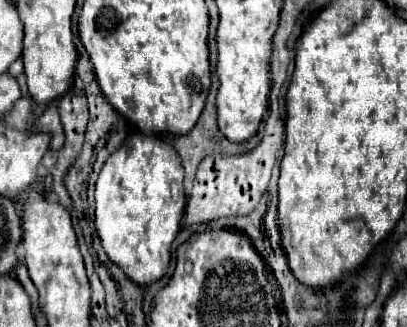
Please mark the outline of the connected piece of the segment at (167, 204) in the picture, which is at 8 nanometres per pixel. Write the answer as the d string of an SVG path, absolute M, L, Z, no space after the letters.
M139 130L131 132L121 148L117 148L103 164L97 184L95 184L95 226L101 238L101 246L111 262L123 268L123 272L139 286L147 286L159 280L171 258L171 244L179 232L183 210L185 210L185 190L183 190L183 166L175 148L159 136L147 136Z

